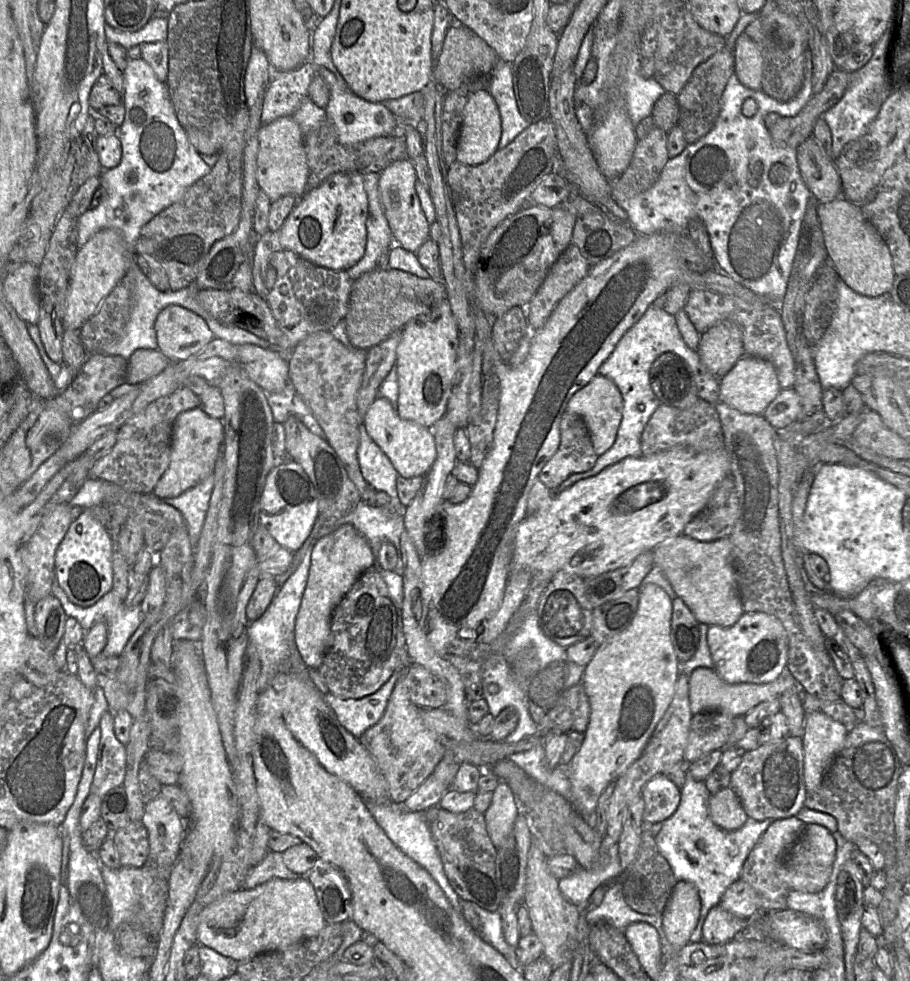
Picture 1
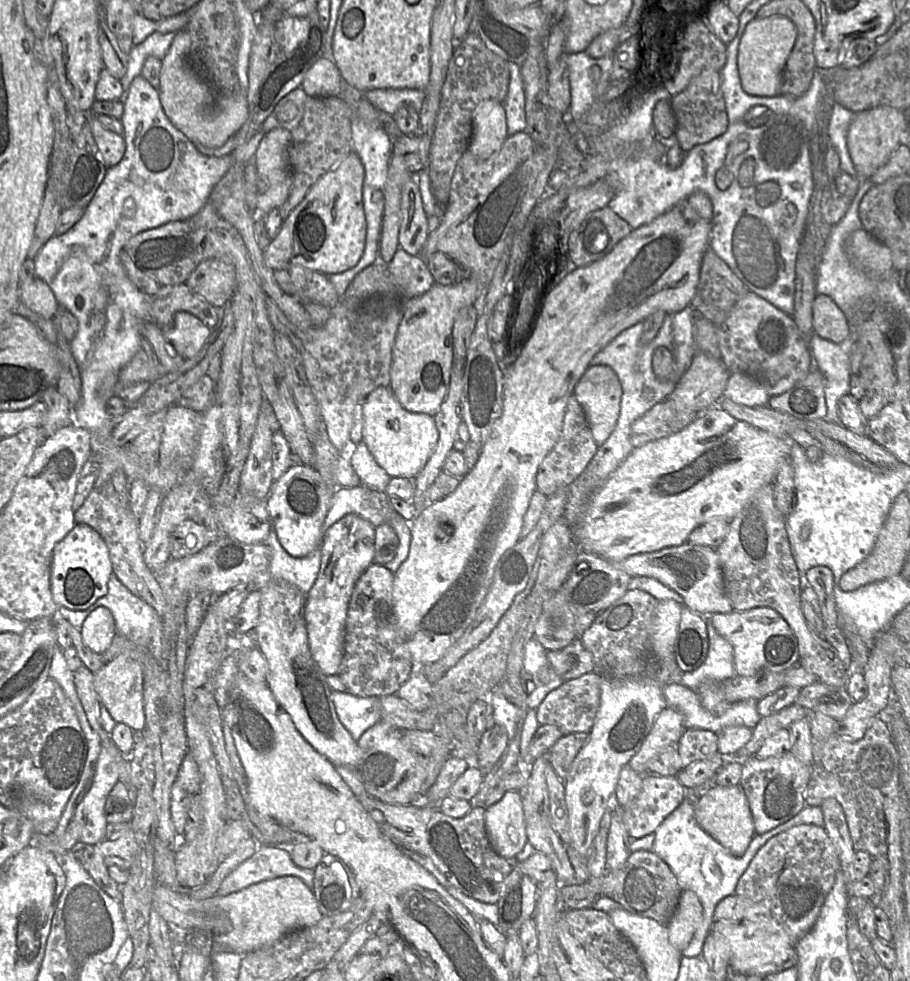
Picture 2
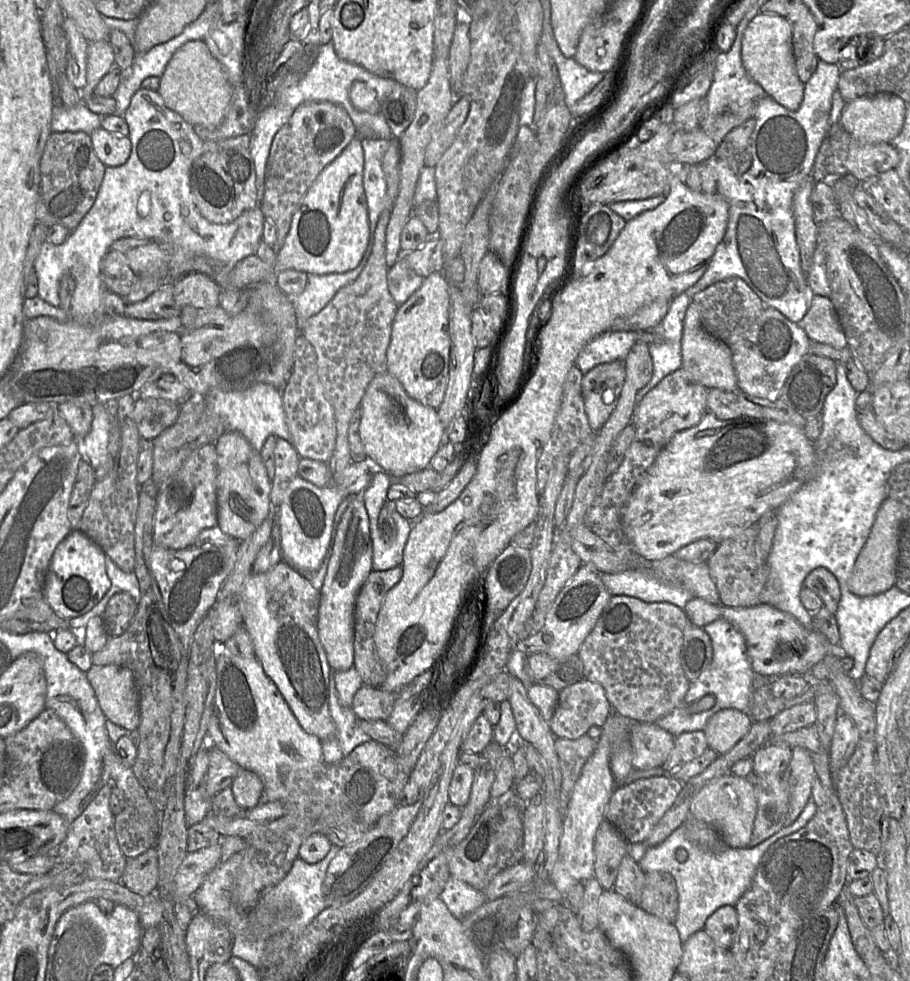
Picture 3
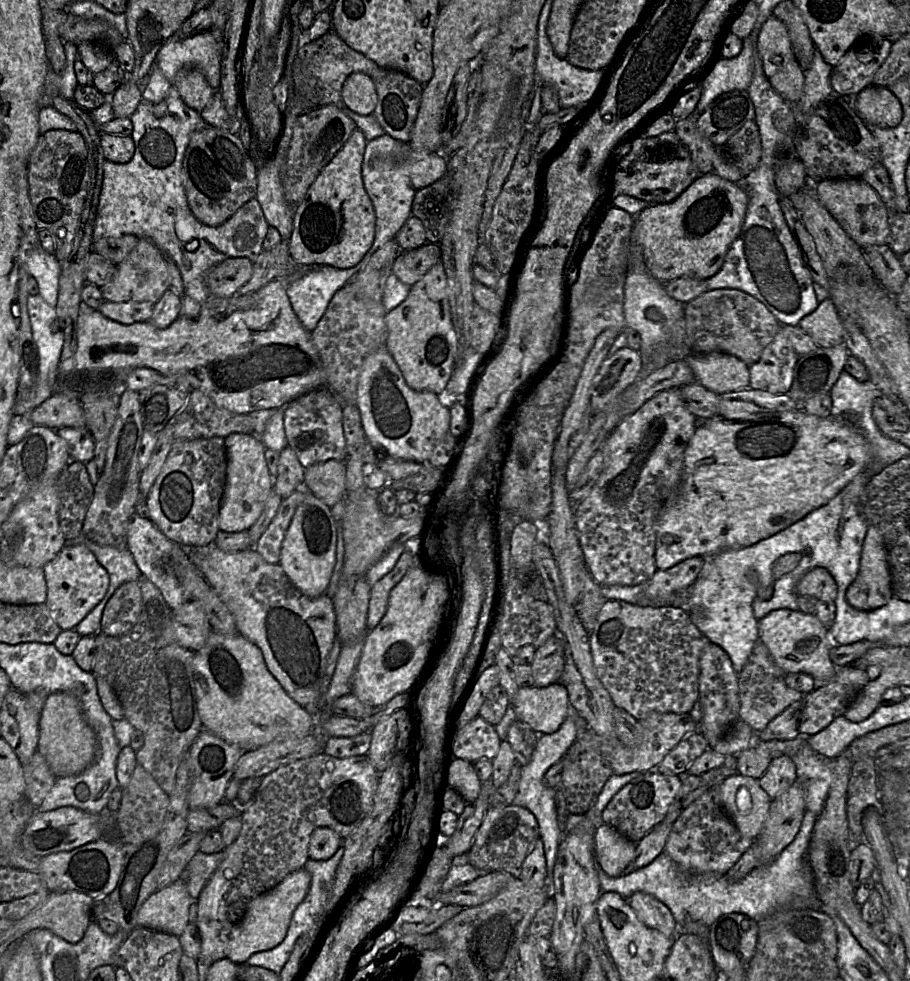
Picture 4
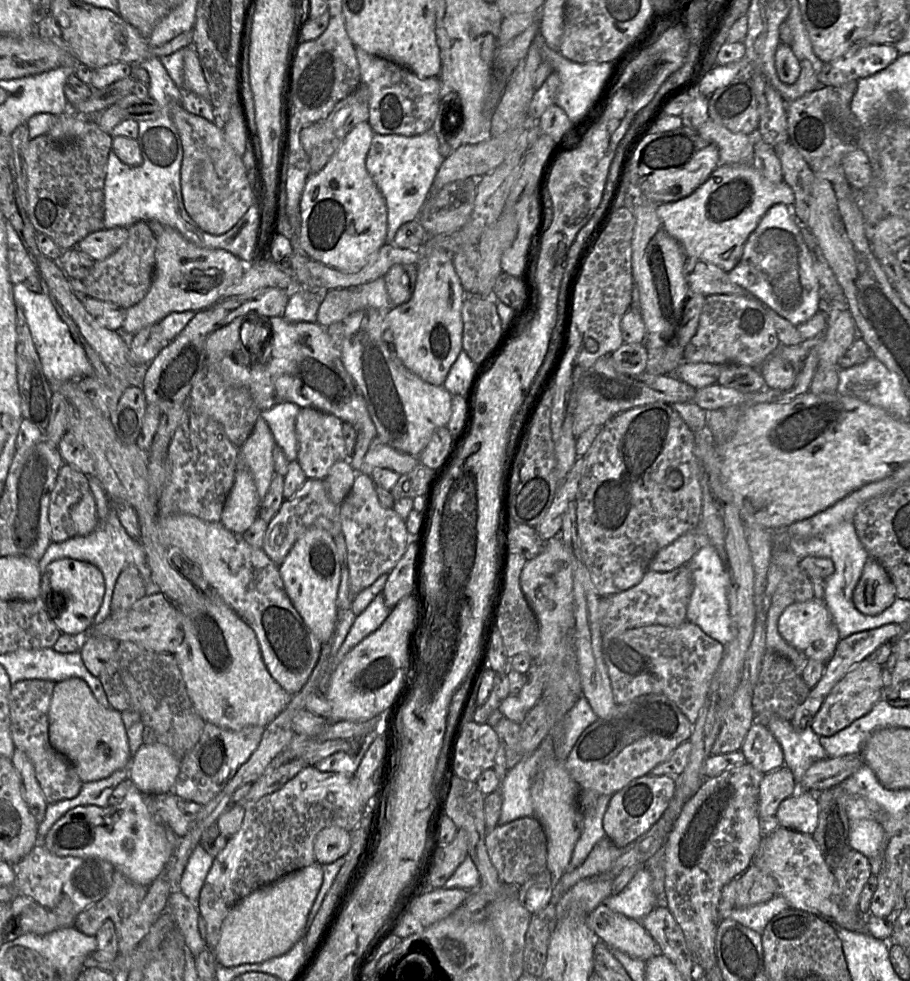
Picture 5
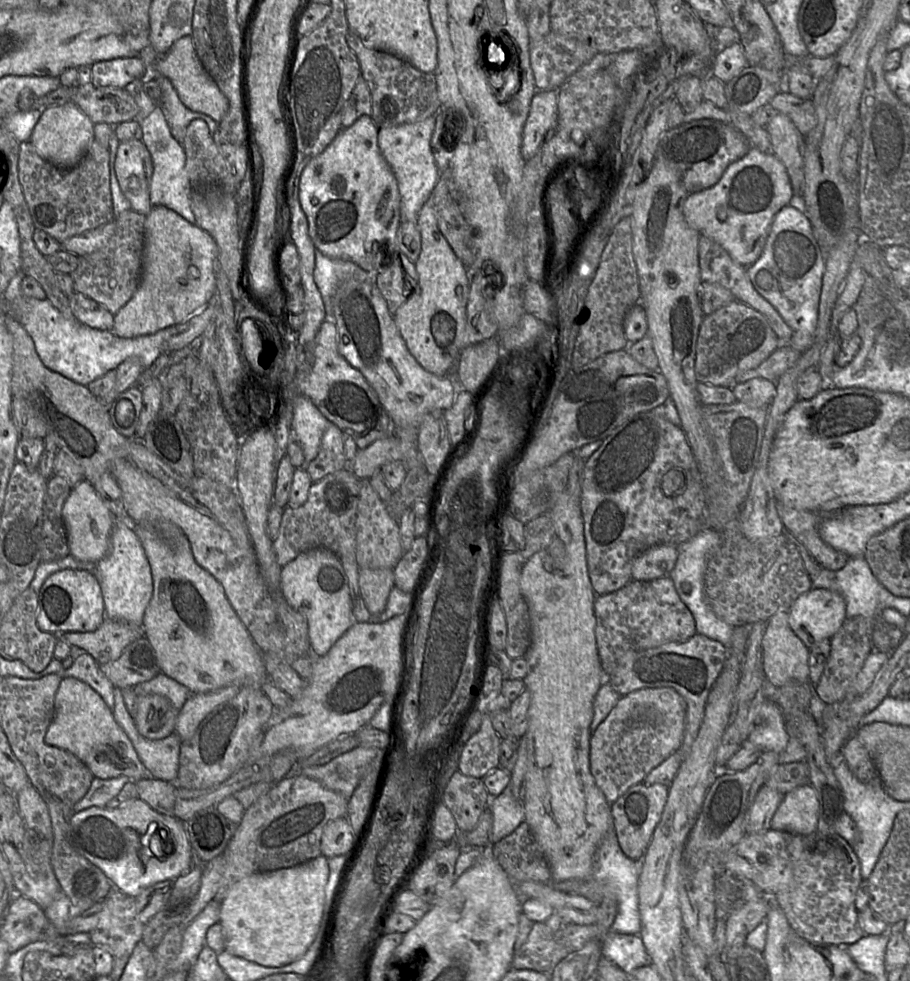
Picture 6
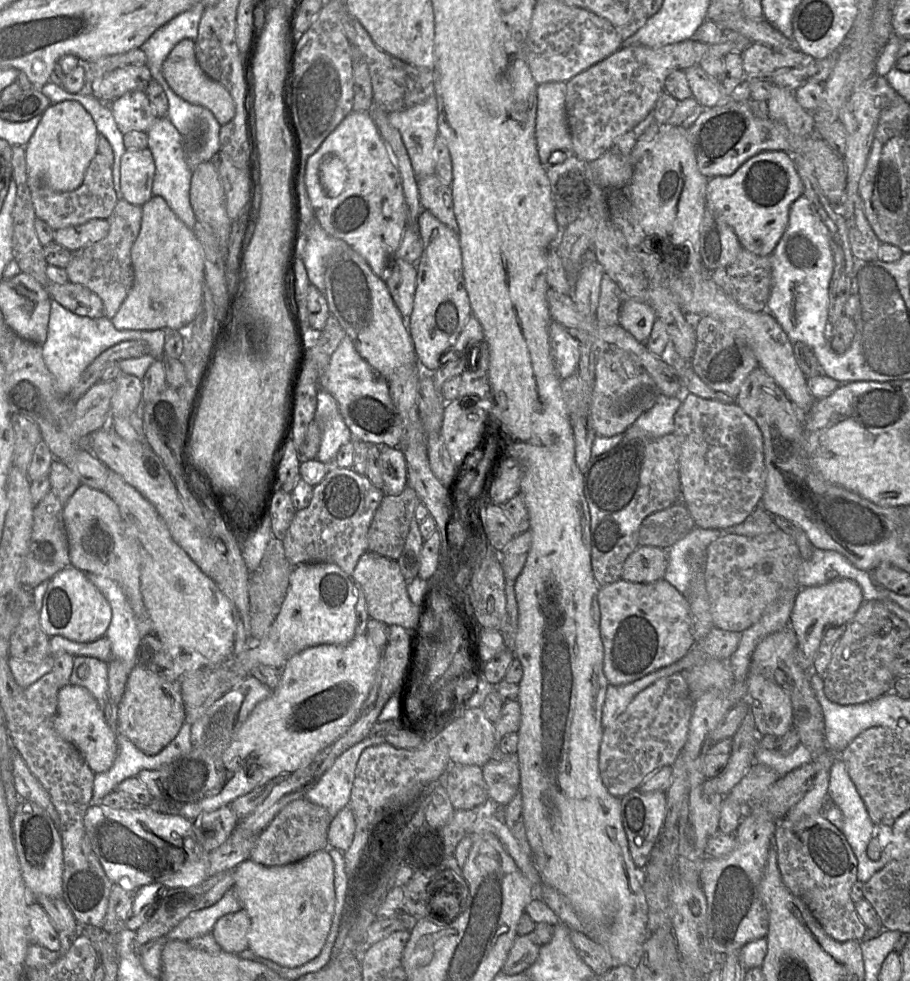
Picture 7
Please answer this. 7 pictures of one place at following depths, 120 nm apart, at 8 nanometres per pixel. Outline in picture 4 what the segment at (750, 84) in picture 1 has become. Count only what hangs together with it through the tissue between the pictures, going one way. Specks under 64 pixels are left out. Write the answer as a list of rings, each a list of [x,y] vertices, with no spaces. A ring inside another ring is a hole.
[[[772,15],[759,31],[756,48],[773,88],[785,100],[799,102],[805,76],[794,54],[786,25]]]

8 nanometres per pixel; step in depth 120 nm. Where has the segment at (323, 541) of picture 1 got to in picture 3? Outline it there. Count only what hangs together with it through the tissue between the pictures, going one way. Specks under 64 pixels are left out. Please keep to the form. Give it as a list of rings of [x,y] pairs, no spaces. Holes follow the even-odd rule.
[[[361,495],[350,496],[341,517],[328,563],[327,573],[320,590],[318,635],[327,660],[335,672],[354,666],[354,609],[357,595],[372,569],[373,545],[368,514]]]

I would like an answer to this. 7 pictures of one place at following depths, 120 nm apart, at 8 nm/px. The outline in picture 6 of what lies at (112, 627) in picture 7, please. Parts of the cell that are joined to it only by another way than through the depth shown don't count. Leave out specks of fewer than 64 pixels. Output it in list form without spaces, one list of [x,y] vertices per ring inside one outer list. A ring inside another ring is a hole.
[[[115,521],[110,542],[109,552],[97,562],[94,571],[91,572],[100,584],[106,617],[142,627],[144,613],[153,592],[150,563],[138,536],[123,521]]]

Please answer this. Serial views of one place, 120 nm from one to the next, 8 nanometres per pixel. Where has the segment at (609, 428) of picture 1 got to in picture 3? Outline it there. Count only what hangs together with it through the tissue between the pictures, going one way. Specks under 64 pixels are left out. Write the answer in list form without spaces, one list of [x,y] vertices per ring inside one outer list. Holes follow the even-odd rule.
[[[625,361],[595,366],[582,377],[585,412],[593,431],[598,432],[614,411],[625,382]]]

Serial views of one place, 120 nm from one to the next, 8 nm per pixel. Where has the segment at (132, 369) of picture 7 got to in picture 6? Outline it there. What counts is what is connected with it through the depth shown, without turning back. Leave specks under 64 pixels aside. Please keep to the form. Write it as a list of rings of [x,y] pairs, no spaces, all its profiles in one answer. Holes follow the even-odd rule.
[[[25,297],[25,311],[18,322],[32,338],[45,367],[84,386],[116,369],[129,357],[137,357],[147,368],[165,352],[165,345],[176,333],[176,326],[170,326],[153,334],[123,338],[110,330],[89,327],[77,319],[66,319],[47,298]]]

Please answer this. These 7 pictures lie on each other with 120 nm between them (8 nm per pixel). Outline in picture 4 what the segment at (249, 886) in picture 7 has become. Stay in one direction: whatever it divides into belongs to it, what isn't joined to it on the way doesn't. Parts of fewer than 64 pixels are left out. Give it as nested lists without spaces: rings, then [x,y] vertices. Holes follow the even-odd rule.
[[[301,868],[285,877],[279,884],[253,898],[248,904],[243,918],[232,930],[227,958],[239,965],[257,953],[271,950],[286,937],[292,915],[306,897],[311,885],[311,875]]]

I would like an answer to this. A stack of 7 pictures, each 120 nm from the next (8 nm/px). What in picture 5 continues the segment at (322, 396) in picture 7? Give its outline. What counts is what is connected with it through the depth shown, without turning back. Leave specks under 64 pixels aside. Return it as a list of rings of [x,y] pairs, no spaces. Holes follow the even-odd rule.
[[[285,402],[261,412],[272,432],[275,443],[280,447],[289,461],[297,460],[298,445],[295,433],[295,422],[300,406]]]

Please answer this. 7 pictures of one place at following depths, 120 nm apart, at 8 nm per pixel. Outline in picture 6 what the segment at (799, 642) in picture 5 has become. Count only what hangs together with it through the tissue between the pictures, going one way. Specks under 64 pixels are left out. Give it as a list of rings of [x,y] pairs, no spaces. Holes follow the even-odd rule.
[[[812,588],[789,608],[789,625],[811,650],[823,639],[831,639],[846,620],[846,603],[837,592]]]

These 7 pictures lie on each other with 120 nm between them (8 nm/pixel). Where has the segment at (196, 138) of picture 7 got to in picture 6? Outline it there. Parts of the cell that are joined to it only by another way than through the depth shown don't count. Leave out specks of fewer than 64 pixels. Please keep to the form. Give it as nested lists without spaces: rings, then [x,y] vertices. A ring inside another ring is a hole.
[[[151,72],[151,77],[156,80],[162,90],[160,99],[161,108],[164,112],[167,123],[170,127],[173,137],[182,145],[186,135],[186,129],[189,123],[194,119],[204,120],[213,135],[217,130],[219,123],[204,113],[195,112],[187,108],[180,100],[177,91],[170,80],[160,76],[160,73]]]

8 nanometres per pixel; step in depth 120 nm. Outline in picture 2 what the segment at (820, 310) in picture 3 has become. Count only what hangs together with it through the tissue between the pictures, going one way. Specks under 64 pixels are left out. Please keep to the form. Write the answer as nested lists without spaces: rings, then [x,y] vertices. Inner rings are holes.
[[[826,295],[815,296],[812,323],[814,334],[833,343],[840,344],[849,336],[849,324],[845,315]]]

